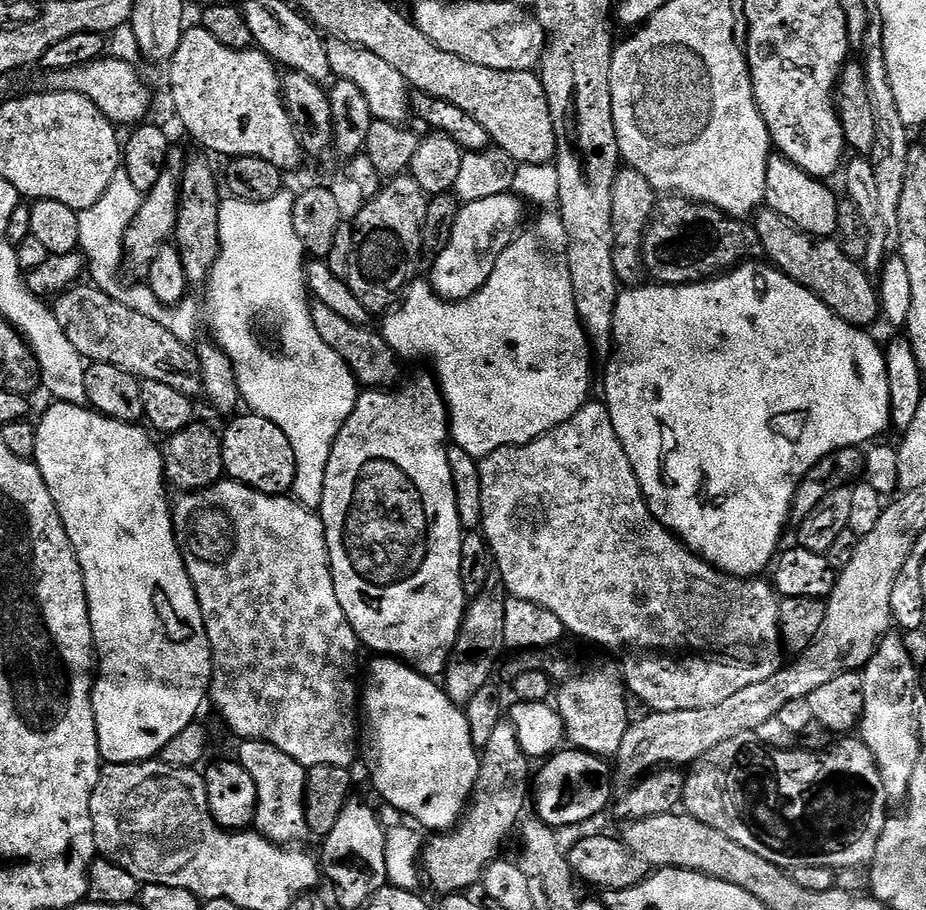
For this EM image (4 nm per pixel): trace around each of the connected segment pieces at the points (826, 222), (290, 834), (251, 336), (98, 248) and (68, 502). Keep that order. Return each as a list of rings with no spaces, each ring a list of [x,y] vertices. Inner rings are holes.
[[[773,154],[768,157],[766,166],[764,204],[777,212],[787,224],[793,224],[799,232],[813,238],[828,238],[836,232],[840,200],[824,184],[827,183],[823,179],[806,174],[784,156]]]
[[[244,740],[241,743],[238,763],[254,778],[254,786],[258,786],[258,806],[254,821],[255,831],[273,844],[296,846],[303,836],[309,835],[306,812],[304,810],[304,791],[308,777],[304,765],[294,762],[290,754],[282,754],[278,746],[261,740]]]
[[[282,190],[267,202],[228,198],[221,203],[218,218],[220,249],[203,289],[204,312],[208,315],[211,339],[224,351],[226,358],[230,358],[240,399],[246,408],[248,404],[247,411],[274,422],[274,426],[278,426],[278,430],[290,438],[290,446],[294,446],[296,481],[292,492],[295,499],[302,507],[316,510],[322,502],[324,475],[332,443],[354,410],[358,385],[346,362],[342,362],[342,358],[338,358],[338,354],[334,354],[334,350],[330,350],[330,346],[318,338],[318,330],[314,330],[310,296],[304,278],[306,253],[294,231],[293,199],[293,193]],[[259,320],[280,328],[280,353],[277,356],[260,341],[252,325]]]
[[[120,167],[115,172],[106,194],[86,210],[77,213],[79,218],[79,251],[85,259],[88,276],[92,278],[91,283],[100,288],[104,293],[110,294],[116,301],[129,306],[130,309],[138,310],[146,317],[154,318],[154,322],[165,327],[180,342],[193,345],[200,330],[200,308],[192,296],[183,298],[177,305],[167,305],[158,301],[154,292],[148,285],[140,282],[134,286],[125,286],[120,282],[120,270],[124,267],[124,238],[130,222],[137,216],[143,195],[137,190],[130,180],[126,170]]]
[[[52,402],[49,405],[44,412],[44,417],[36,424],[34,463],[50,490],[50,498],[54,498],[56,509],[62,518],[62,526],[76,550],[76,557],[84,575],[94,656],[98,661],[98,675],[92,686],[92,709],[96,719],[100,759],[104,764],[139,764],[141,760],[159,757],[162,746],[166,746],[166,742],[170,742],[174,734],[186,730],[186,726],[199,717],[196,715],[199,714],[204,700],[206,704],[209,699],[212,687],[212,647],[208,641],[196,591],[190,582],[190,574],[184,565],[180,547],[176,545],[176,532],[172,529],[170,499],[168,500],[167,494],[164,493],[164,488],[166,489],[164,457],[158,444],[156,448],[155,442],[151,440],[153,437],[140,424],[118,422],[114,418],[103,416],[91,407],[79,404]]]

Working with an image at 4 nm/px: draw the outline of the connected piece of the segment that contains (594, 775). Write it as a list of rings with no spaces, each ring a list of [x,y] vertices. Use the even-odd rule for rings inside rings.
[[[579,750],[557,751],[547,757],[540,768],[540,773],[534,776],[535,815],[544,824],[549,824],[554,830],[568,828],[571,824],[584,824],[592,820],[604,807],[611,805],[612,784],[614,772],[607,759],[592,756],[589,752]]]

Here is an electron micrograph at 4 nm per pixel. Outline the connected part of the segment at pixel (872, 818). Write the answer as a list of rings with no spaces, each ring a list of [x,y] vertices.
[[[745,734],[742,736],[734,736],[732,738],[726,738],[724,742],[718,744],[718,746],[714,746],[712,750],[706,750],[704,754],[700,758],[696,760],[696,763],[691,765],[687,769],[685,778],[684,778],[684,799],[682,801],[682,808],[687,815],[693,816],[694,818],[698,818],[698,822],[706,822],[706,826],[714,826],[714,830],[719,830],[721,834],[726,834],[726,838],[731,838],[734,842],[738,842],[738,846],[746,846],[746,850],[750,850],[753,854],[758,854],[762,858],[766,858],[766,862],[774,862],[774,866],[778,866],[779,868],[785,870],[791,870],[793,868],[797,868],[798,866],[822,866],[823,868],[831,868],[833,870],[860,870],[864,867],[871,865],[872,856],[876,852],[876,843],[878,842],[878,838],[882,834],[882,830],[884,829],[884,821],[886,819],[886,811],[884,812],[884,804],[886,805],[886,797],[884,795],[884,787],[882,786],[882,780],[880,775],[878,774],[878,766],[874,762],[874,754],[870,754],[870,750],[867,746],[864,745],[863,740],[859,738],[853,738],[853,740],[848,740],[852,738],[840,738],[836,745],[833,746],[829,752],[824,752],[819,756],[818,753],[814,752],[816,750],[808,750],[812,752],[796,752],[797,750],[789,750],[787,748],[770,748],[767,744],[760,743],[759,740],[756,739],[755,735]]]

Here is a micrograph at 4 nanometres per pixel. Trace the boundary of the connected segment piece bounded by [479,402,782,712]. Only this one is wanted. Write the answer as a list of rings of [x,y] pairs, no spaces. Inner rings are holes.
[[[589,402],[582,405],[566,422],[562,422],[554,430],[550,430],[529,444],[518,444],[515,448],[499,448],[479,461],[480,482],[482,484],[482,518],[480,528],[488,542],[488,551],[494,561],[494,568],[500,571],[498,577],[505,593],[513,600],[534,602],[540,608],[550,610],[558,622],[562,622],[565,633],[581,636],[608,652],[617,656],[622,669],[627,691],[636,696],[654,712],[670,710],[702,710],[702,706],[718,706],[725,698],[738,694],[738,690],[746,690],[746,686],[754,686],[754,682],[762,682],[770,678],[782,667],[780,652],[780,609],[781,597],[775,587],[764,578],[745,578],[728,576],[719,572],[712,564],[707,564],[701,556],[693,554],[662,522],[652,517],[648,503],[640,489],[638,478],[630,466],[630,458],[626,458],[626,450],[622,450],[622,442],[614,430],[614,422],[610,418],[610,410],[603,402]]]

